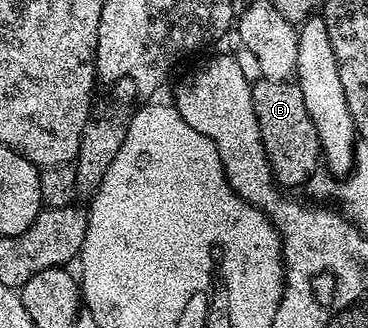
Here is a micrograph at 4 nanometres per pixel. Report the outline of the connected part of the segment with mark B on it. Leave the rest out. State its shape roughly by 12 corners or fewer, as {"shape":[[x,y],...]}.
{"shape":[[297,81],[250,88],[274,181],[305,187],[322,145]]}

